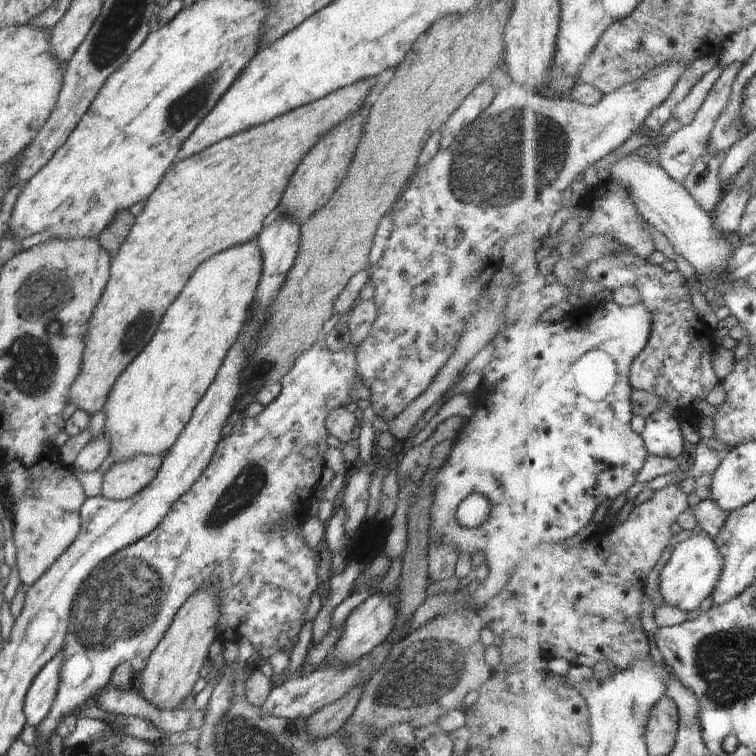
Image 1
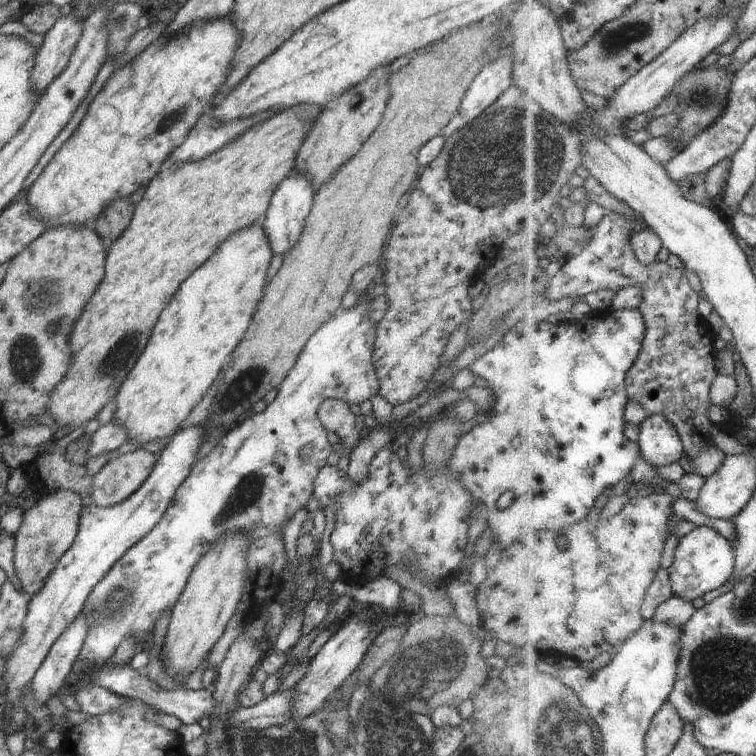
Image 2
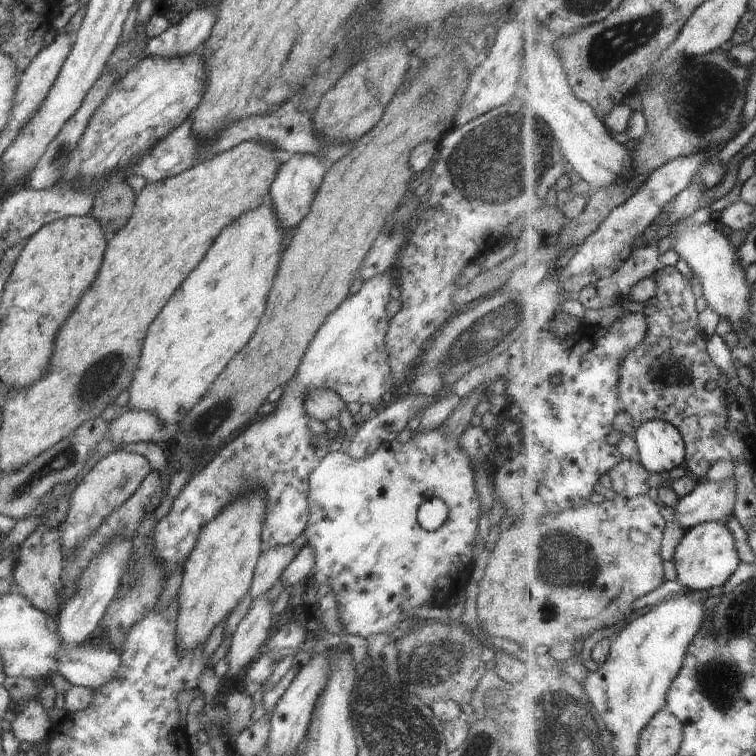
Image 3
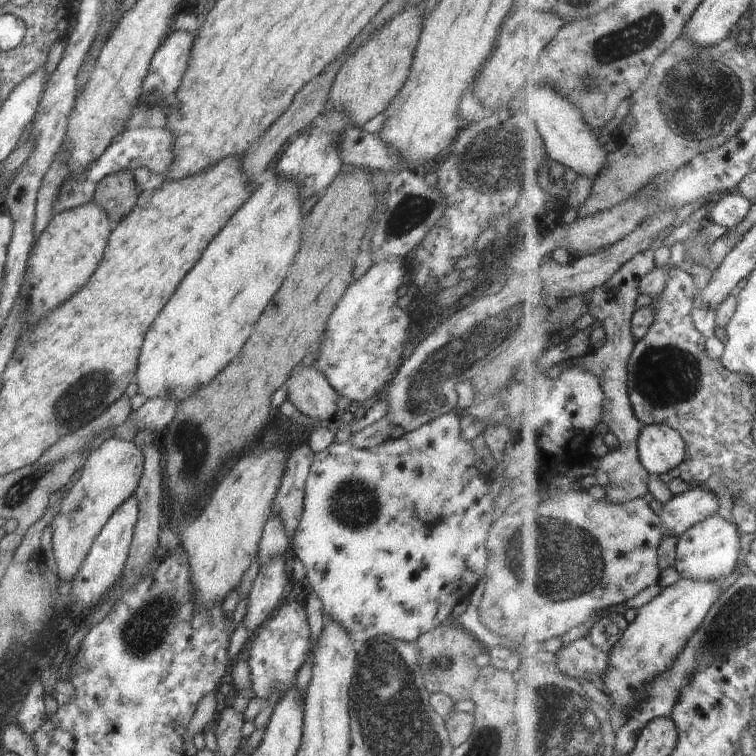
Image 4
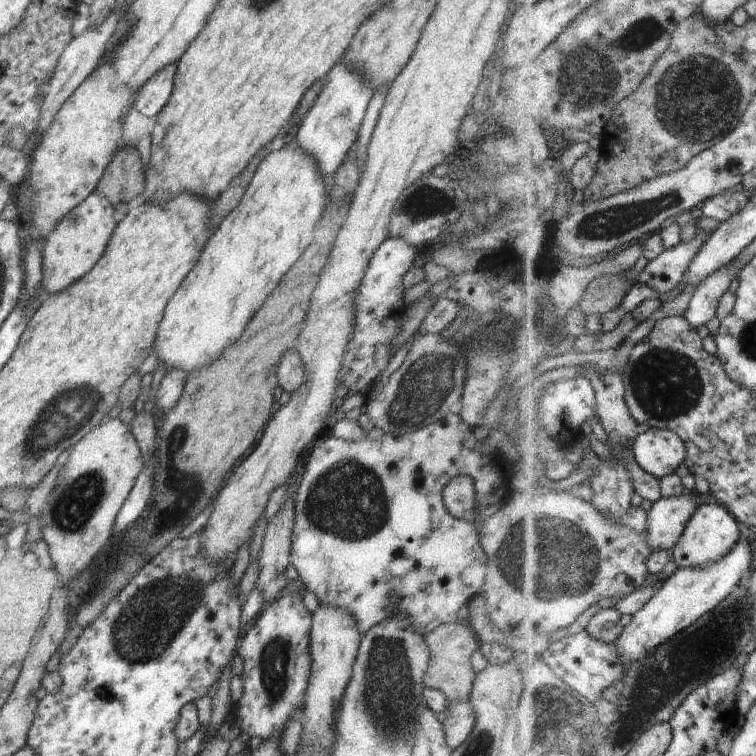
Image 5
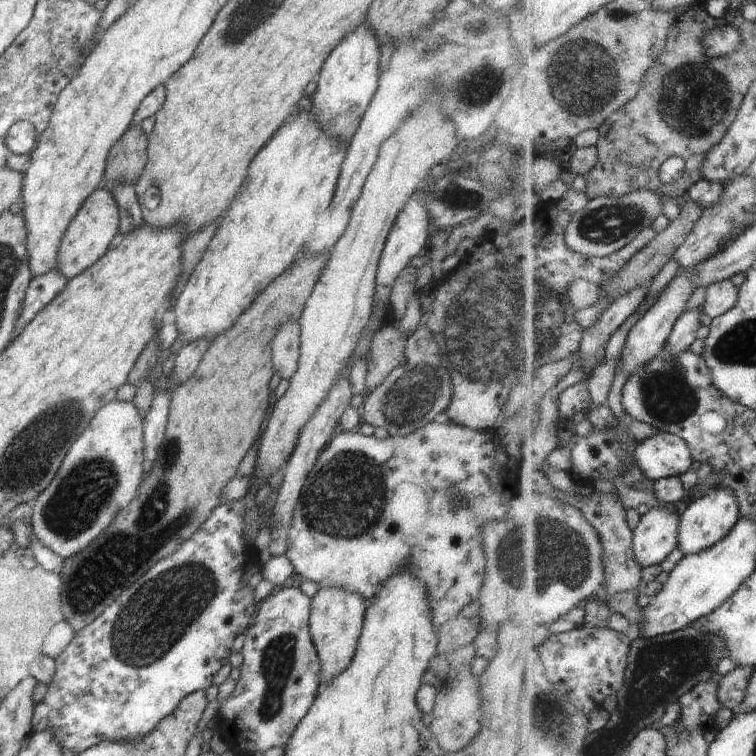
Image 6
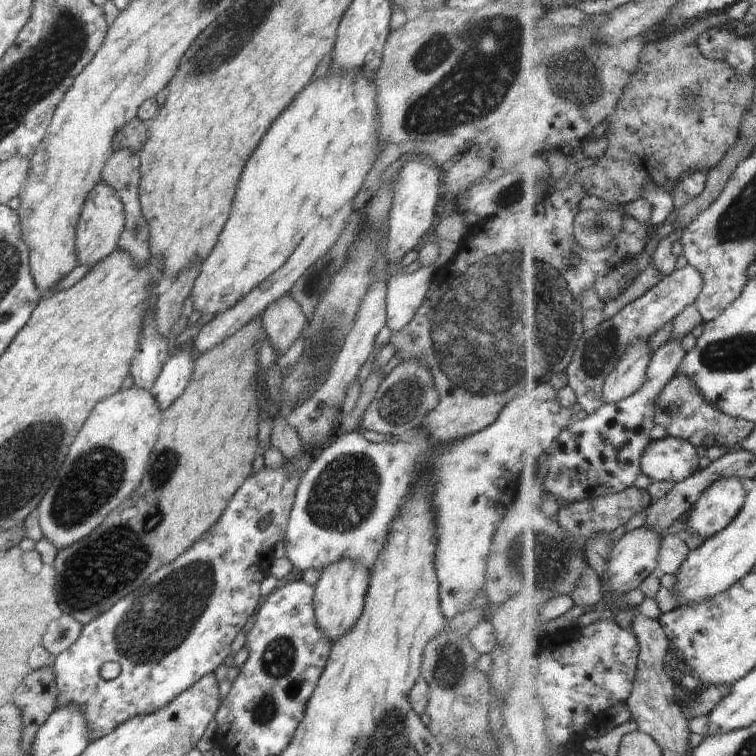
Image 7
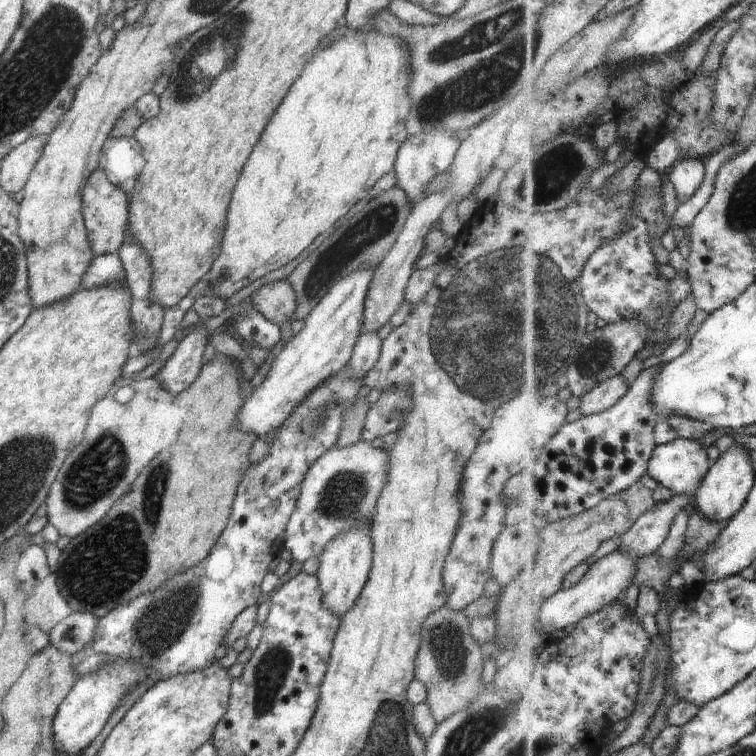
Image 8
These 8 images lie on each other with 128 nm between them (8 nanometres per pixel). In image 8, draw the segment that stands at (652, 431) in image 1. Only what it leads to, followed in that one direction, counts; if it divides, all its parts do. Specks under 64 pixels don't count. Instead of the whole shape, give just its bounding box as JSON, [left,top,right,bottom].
[649,437,713,504]

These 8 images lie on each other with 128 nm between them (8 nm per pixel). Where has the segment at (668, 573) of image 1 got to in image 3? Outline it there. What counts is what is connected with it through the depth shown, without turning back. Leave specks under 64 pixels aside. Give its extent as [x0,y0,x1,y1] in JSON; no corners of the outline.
[675,521,742,591]

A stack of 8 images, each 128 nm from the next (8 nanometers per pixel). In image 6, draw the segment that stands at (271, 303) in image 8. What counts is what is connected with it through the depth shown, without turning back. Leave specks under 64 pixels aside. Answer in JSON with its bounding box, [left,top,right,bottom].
[272,322,300,380]

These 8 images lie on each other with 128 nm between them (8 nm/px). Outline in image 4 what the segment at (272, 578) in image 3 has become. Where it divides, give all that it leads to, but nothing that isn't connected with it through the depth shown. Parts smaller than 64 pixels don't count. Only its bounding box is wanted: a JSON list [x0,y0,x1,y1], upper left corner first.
[259,514,290,565]

